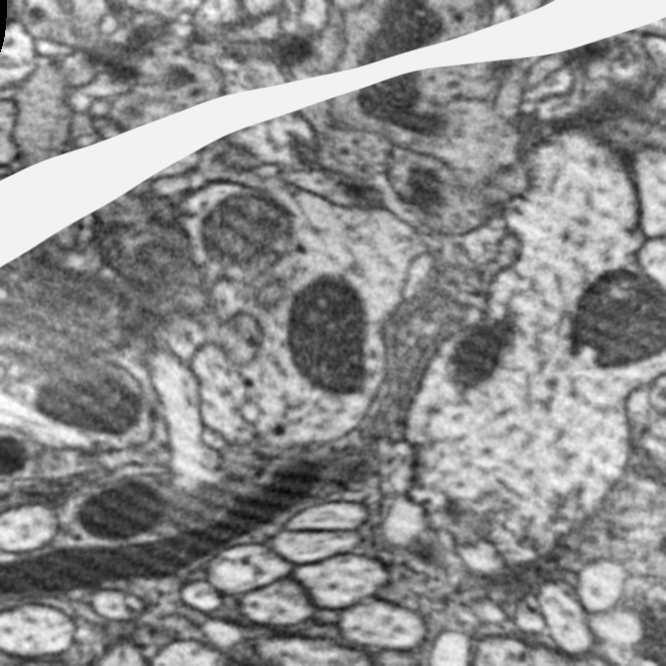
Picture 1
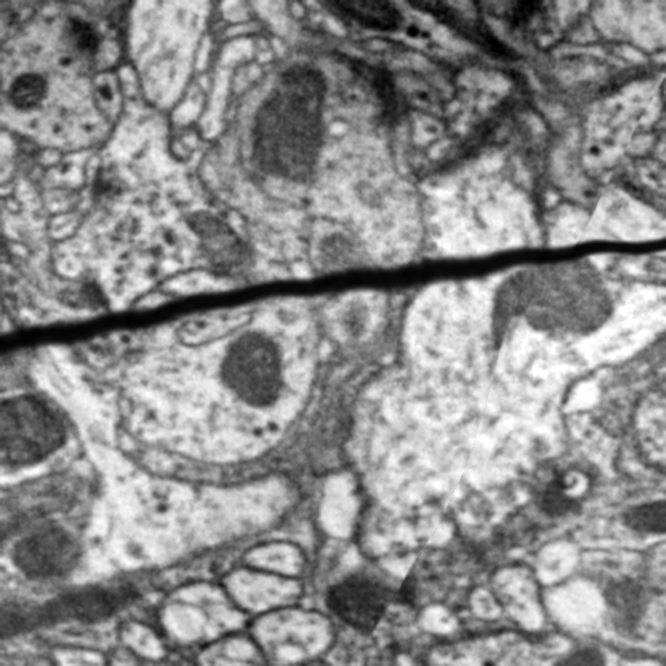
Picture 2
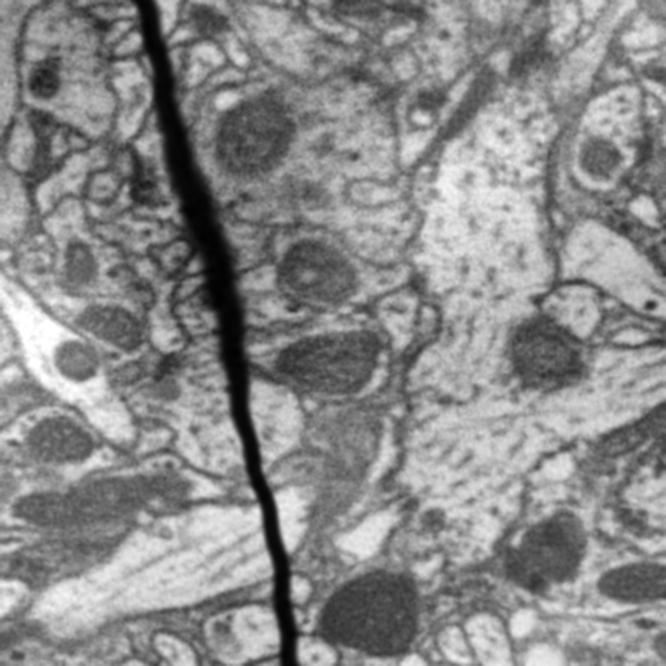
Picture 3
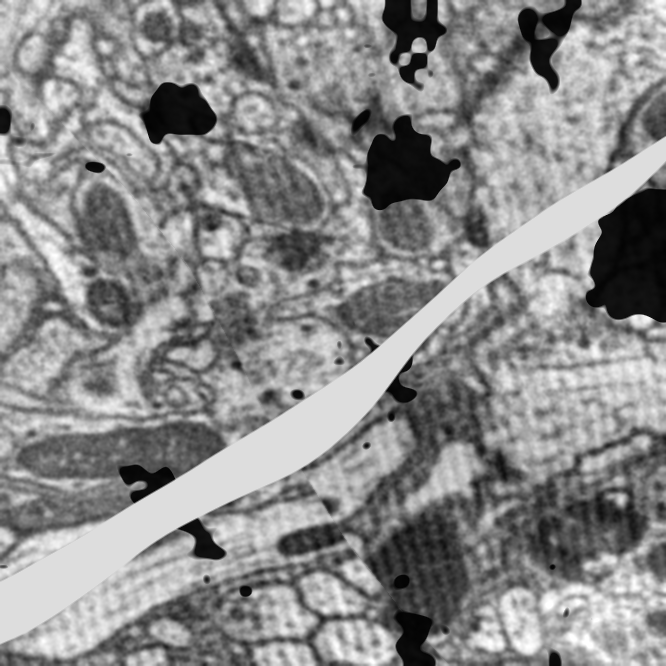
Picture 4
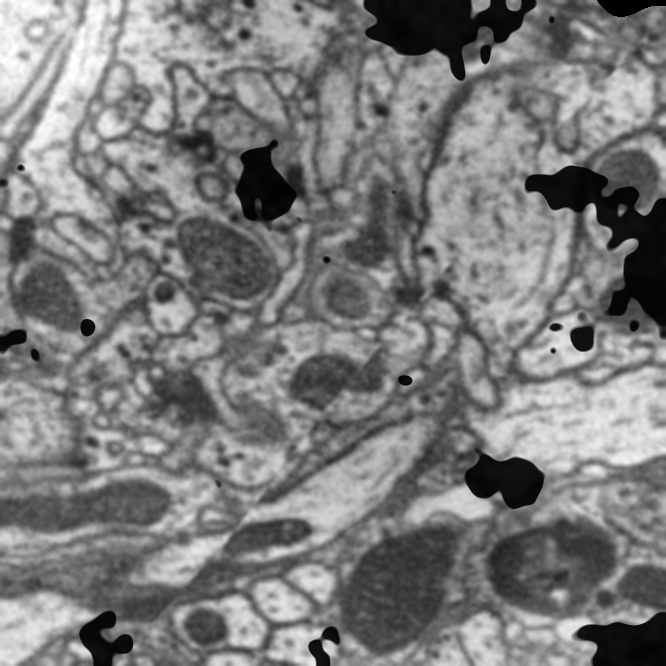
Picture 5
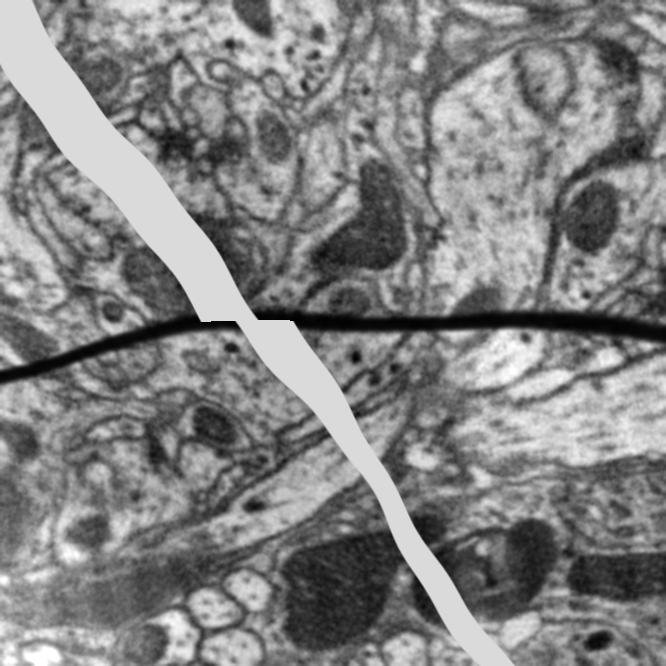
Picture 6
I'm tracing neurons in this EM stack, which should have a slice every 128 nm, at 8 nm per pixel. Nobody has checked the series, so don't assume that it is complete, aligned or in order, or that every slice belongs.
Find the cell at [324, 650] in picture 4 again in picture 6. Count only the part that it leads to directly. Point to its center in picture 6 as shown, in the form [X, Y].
[238, 652]

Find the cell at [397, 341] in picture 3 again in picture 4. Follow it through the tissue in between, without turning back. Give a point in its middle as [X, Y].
[466, 257]

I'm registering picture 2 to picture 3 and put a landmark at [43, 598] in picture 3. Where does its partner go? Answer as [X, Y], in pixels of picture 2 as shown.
[4, 591]

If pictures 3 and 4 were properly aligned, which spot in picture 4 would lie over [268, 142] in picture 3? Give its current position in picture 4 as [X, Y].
[345, 70]

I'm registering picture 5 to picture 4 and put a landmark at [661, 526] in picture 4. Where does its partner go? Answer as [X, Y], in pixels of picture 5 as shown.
[622, 554]

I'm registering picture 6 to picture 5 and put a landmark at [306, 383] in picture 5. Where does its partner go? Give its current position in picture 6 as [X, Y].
[254, 378]

